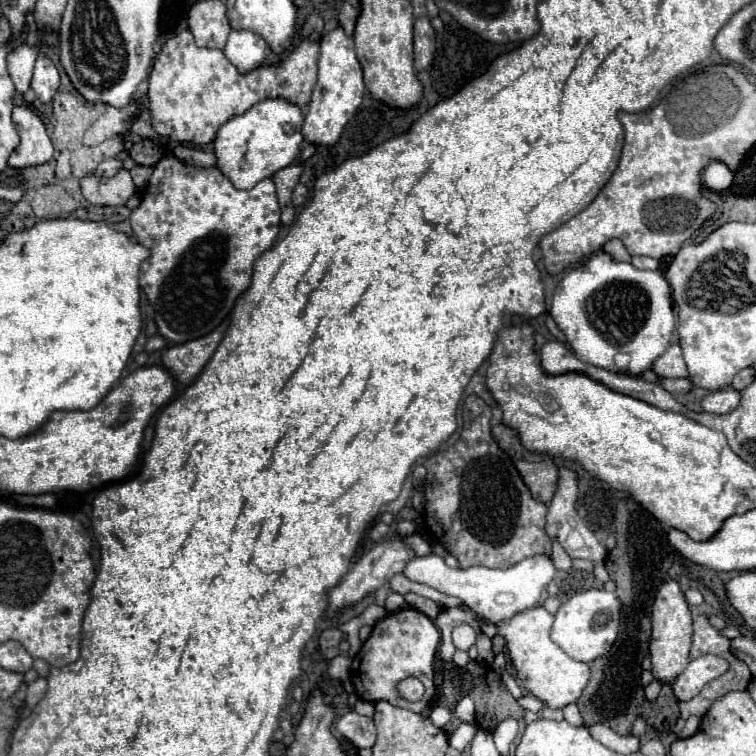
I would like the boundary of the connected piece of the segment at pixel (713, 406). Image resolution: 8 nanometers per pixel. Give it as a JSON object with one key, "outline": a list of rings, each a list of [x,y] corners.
{"outline":[[[724,388],[708,394],[700,406],[708,414],[728,414],[738,406],[738,402],[740,402],[740,392],[732,388]]]}

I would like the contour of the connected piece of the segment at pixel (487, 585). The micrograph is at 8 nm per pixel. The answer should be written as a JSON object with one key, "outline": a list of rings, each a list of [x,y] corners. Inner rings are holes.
{"outline":[[[432,552],[428,556],[410,560],[408,566],[404,568],[404,576],[412,578],[414,582],[428,584],[442,594],[460,598],[476,614],[482,614],[486,620],[498,624],[498,622],[510,620],[514,614],[522,612],[526,608],[532,608],[538,602],[542,590],[556,576],[556,568],[554,568],[550,554],[538,554],[532,558],[526,558],[524,562],[518,562],[516,566],[512,566],[508,570],[488,570],[484,566],[472,566],[468,570],[464,570],[464,568],[454,570],[454,568],[446,566],[444,560]]]}

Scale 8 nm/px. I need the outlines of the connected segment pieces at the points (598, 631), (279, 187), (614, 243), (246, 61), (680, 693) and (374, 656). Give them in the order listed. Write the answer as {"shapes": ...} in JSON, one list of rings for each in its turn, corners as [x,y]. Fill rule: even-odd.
{"shapes":[[[[596,588],[576,592],[556,612],[550,636],[570,658],[576,658],[580,662],[592,662],[608,654],[612,644],[616,642],[620,632],[620,614],[622,614],[622,602],[614,592]]],[[[290,164],[282,170],[278,170],[272,180],[276,184],[276,196],[278,196],[278,202],[280,202],[280,208],[282,208],[282,228],[288,228],[292,222],[294,222],[294,206],[292,206],[292,190],[294,186],[298,184],[298,178],[302,174],[302,164]]],[[[614,238],[614,240],[606,242],[606,244],[604,244],[604,250],[608,250],[608,254],[612,254],[616,260],[622,260],[622,262],[628,262],[628,260],[632,258],[632,256],[628,254],[626,246],[624,246],[618,238]]],[[[232,30],[224,46],[226,58],[240,72],[248,72],[260,66],[266,58],[266,52],[268,52],[266,40],[252,30]]],[[[714,654],[700,656],[700,658],[692,660],[686,666],[686,670],[672,684],[674,696],[678,700],[690,700],[704,688],[704,684],[708,684],[710,680],[714,680],[726,672],[728,672],[728,662],[724,658],[718,658]]],[[[402,608],[398,612],[388,614],[386,618],[378,620],[372,628],[372,634],[362,644],[360,652],[354,656],[354,662],[350,668],[350,682],[356,688],[356,696],[366,702],[386,700],[392,706],[406,708],[412,712],[422,712],[430,704],[430,700],[436,692],[434,656],[436,656],[438,644],[440,644],[438,628],[426,614],[420,614],[414,608]],[[410,676],[418,678],[426,688],[420,702],[408,702],[398,692],[398,682],[402,682],[404,678],[410,678]]]]}

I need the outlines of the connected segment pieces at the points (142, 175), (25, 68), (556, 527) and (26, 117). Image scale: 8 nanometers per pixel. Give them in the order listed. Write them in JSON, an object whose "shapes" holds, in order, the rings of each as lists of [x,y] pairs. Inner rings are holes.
{"shapes":[[[[134,166],[134,168],[130,170],[130,174],[132,174],[134,184],[136,184],[138,188],[142,188],[142,186],[146,186],[146,182],[148,182],[148,178],[150,178],[152,168],[150,168],[150,166]]],[[[20,46],[20,48],[14,48],[8,56],[8,70],[18,92],[26,92],[30,88],[36,54],[38,54],[38,46],[36,48]]],[[[560,468],[558,490],[556,490],[556,494],[554,494],[554,498],[548,506],[548,516],[546,516],[548,536],[556,538],[572,558],[586,558],[586,560],[592,560],[592,562],[604,562],[608,550],[596,540],[594,532],[588,530],[588,526],[580,520],[580,516],[574,508],[576,498],[578,498],[578,476],[576,476],[576,472],[570,470],[570,468]]],[[[14,106],[12,120],[20,134],[20,146],[12,152],[8,164],[12,168],[46,164],[54,154],[54,146],[46,134],[46,126],[40,116],[28,106]]]]}

